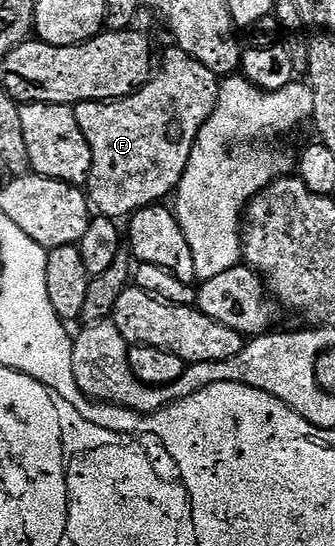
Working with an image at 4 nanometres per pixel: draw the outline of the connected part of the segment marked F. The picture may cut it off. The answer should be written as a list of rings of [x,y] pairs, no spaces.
[[[171,47],[166,58],[161,58],[156,72],[142,88],[121,97],[119,101],[82,101],[74,109],[94,155],[94,166],[88,182],[88,196],[104,217],[129,218],[149,205],[165,202],[177,190],[180,179],[188,167],[196,135],[208,123],[218,102],[219,74],[182,49]]]

